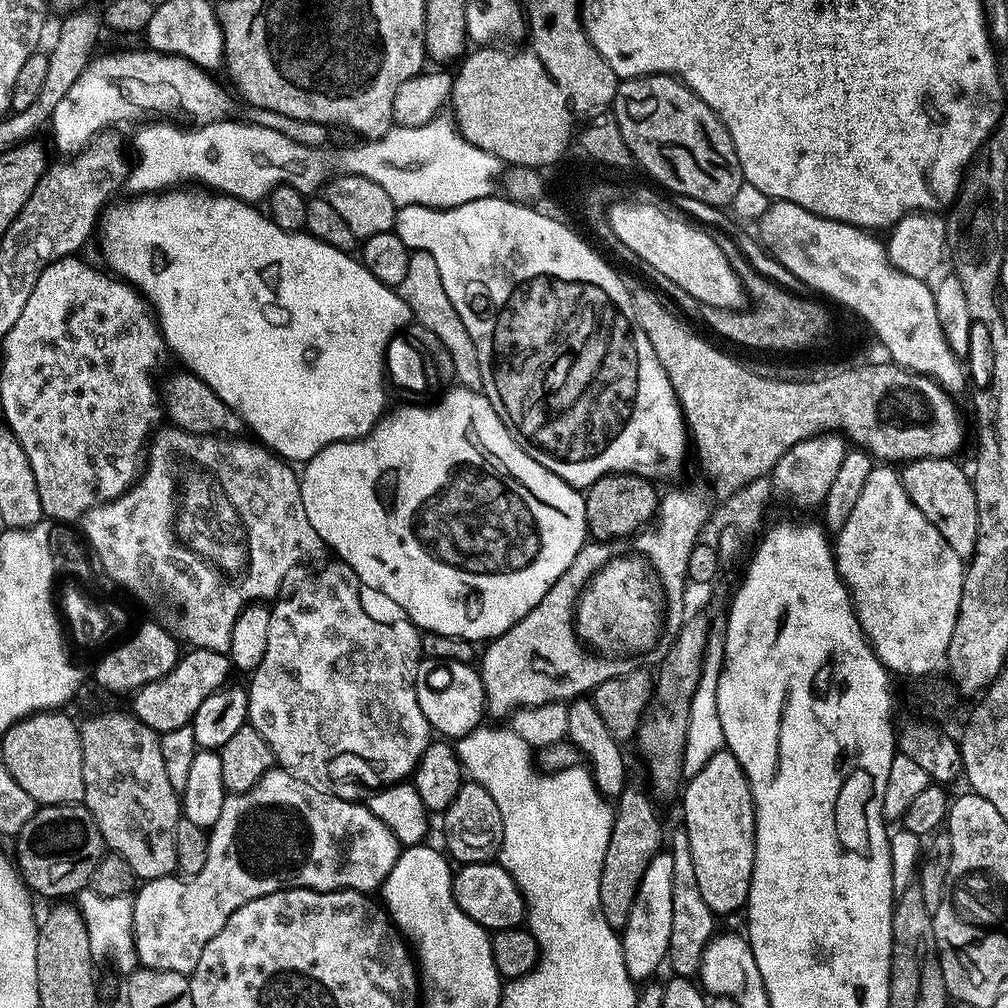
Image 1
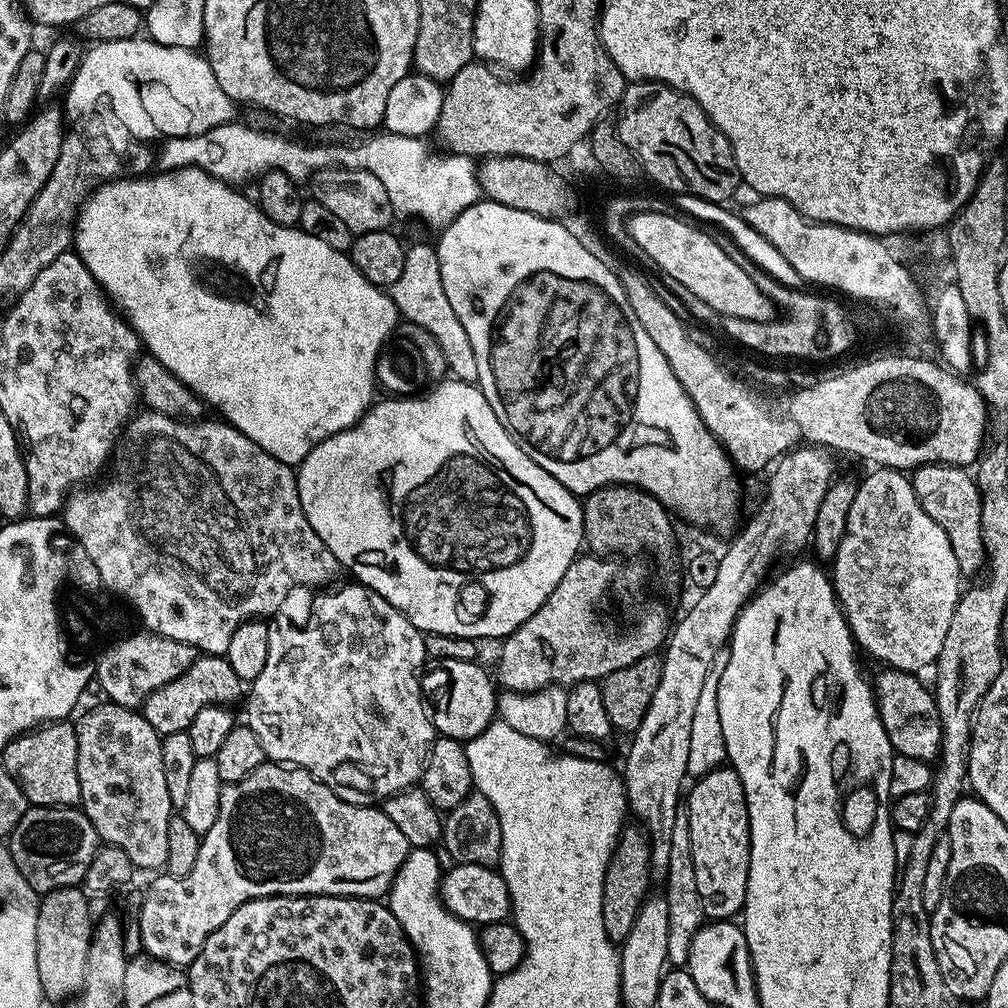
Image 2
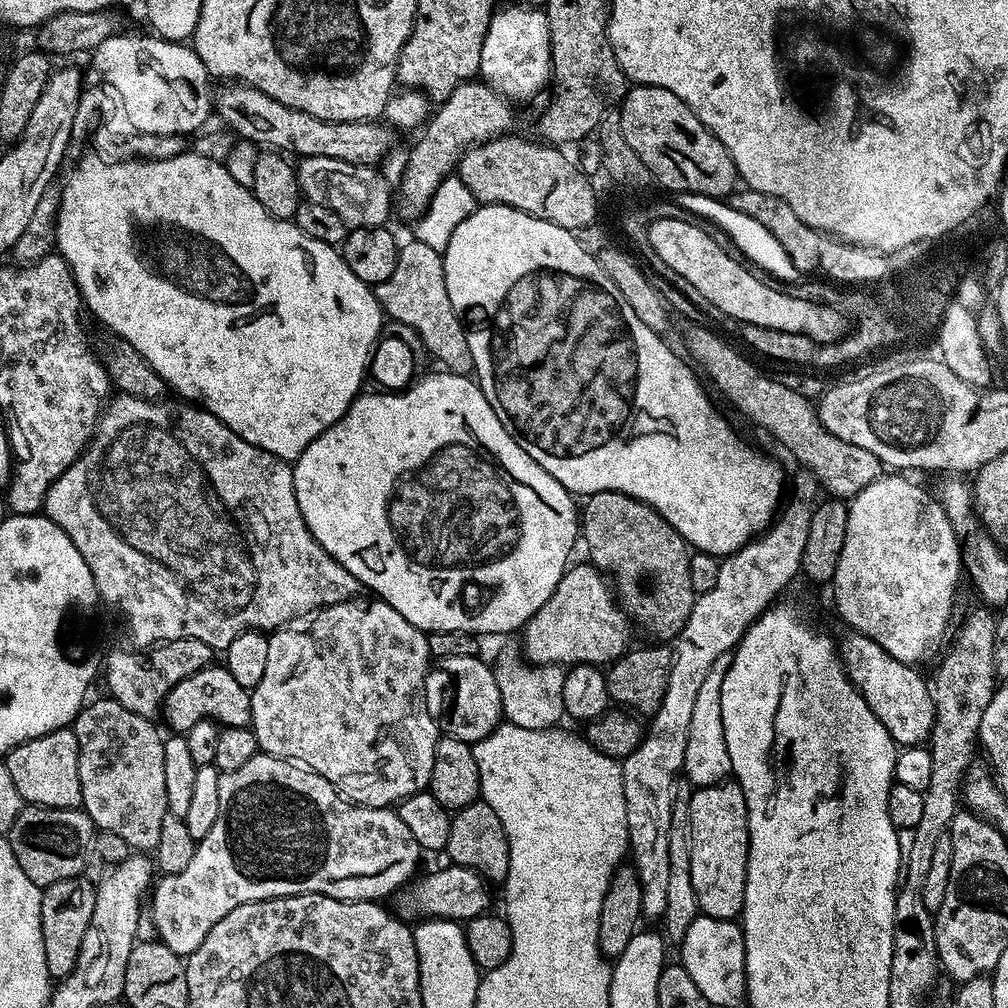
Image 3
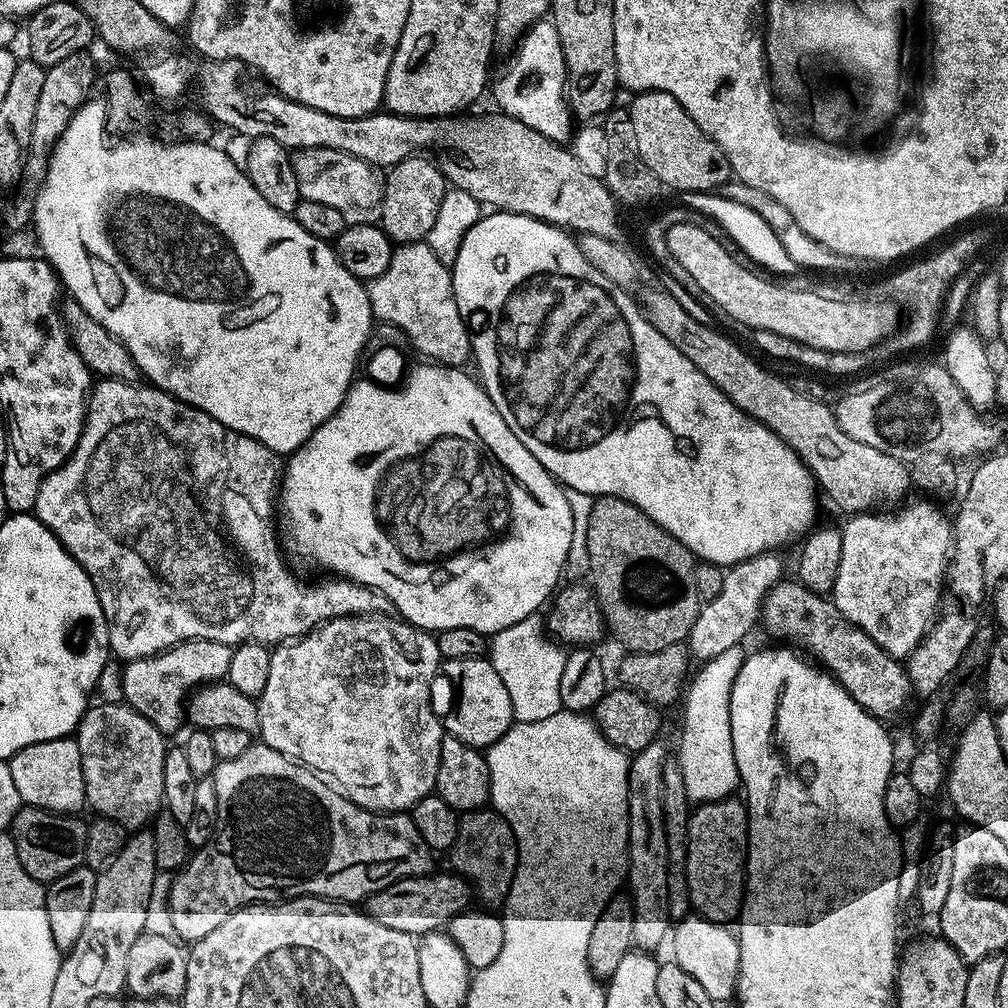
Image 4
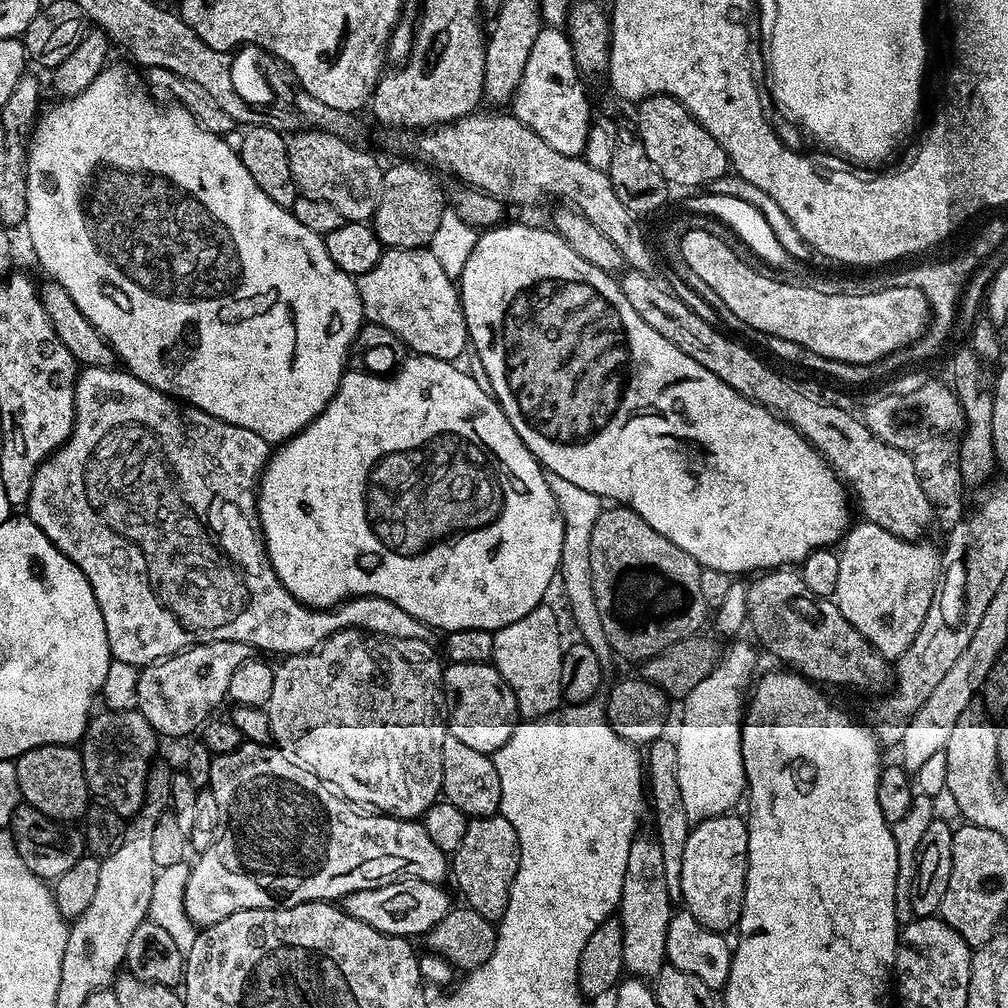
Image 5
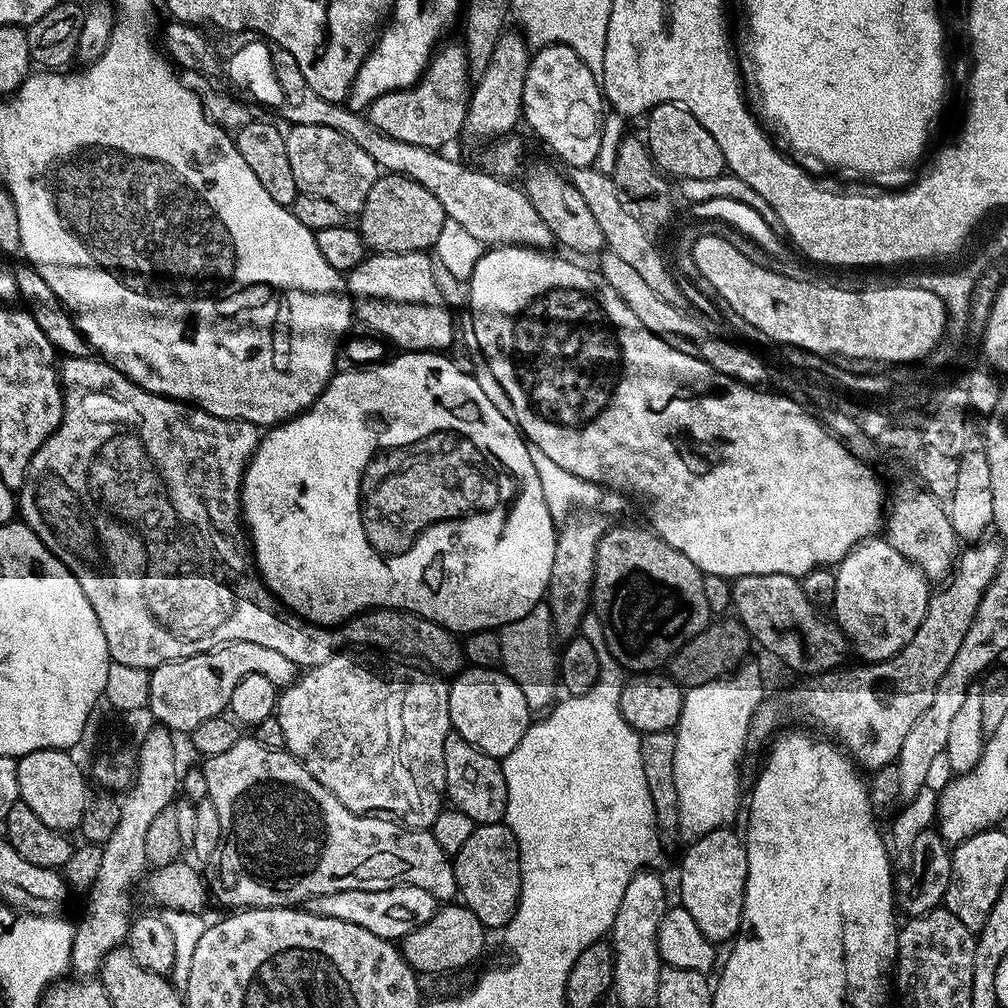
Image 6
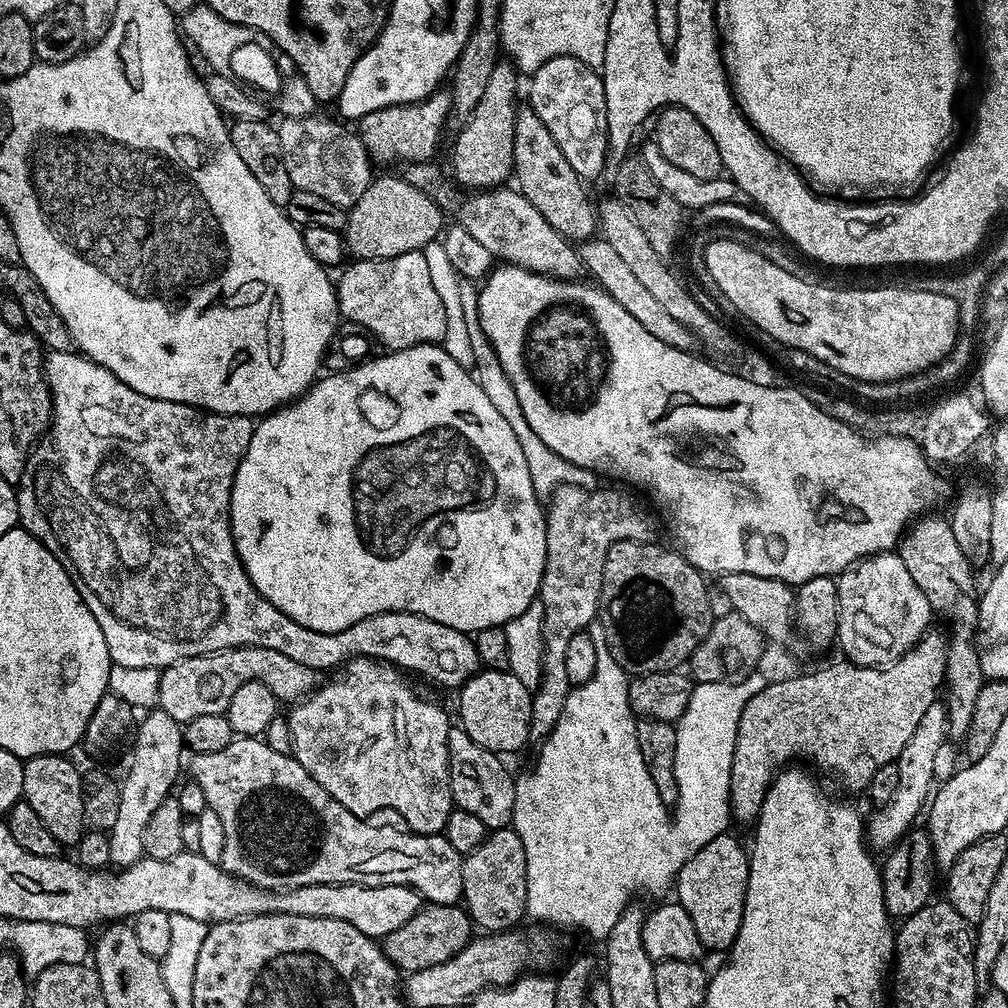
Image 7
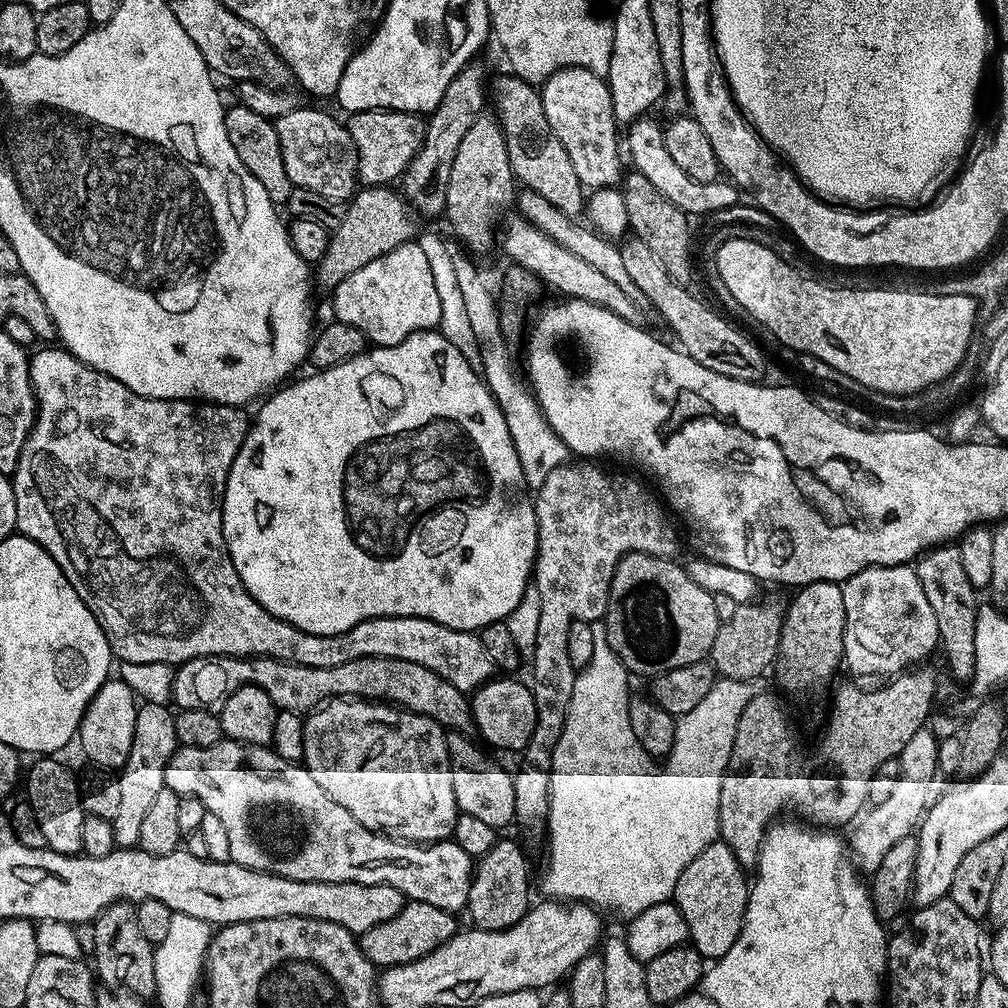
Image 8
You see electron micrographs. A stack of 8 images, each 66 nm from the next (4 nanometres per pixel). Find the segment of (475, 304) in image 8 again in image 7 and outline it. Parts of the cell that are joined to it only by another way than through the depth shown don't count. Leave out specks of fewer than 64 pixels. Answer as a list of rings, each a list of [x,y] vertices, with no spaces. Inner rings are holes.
[[[461,279],[459,294],[461,295],[462,310],[465,313],[466,326],[469,327],[470,342],[473,343],[475,375],[482,388],[486,391],[487,398],[493,403],[498,414],[501,414],[502,418],[509,423],[510,430],[513,430],[514,436],[518,438],[518,444],[522,447],[522,454],[525,455],[526,466],[529,467],[530,480],[534,485],[536,496],[542,502],[547,501],[551,499],[552,493],[562,484],[580,485],[584,489],[595,489],[600,482],[597,473],[574,466],[569,460],[554,453],[554,450],[546,446],[542,438],[538,438],[538,434],[530,429],[529,423],[526,422],[525,415],[522,412],[522,406],[518,404],[518,396],[502,368],[501,360],[486,338],[485,331],[480,327],[480,315],[478,314],[479,287],[471,280]]]

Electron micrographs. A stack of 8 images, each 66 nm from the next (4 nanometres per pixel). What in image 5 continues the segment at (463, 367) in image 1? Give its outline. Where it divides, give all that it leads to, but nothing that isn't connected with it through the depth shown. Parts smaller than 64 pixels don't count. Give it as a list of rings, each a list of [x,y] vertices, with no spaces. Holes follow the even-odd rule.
[[[431,247],[385,248],[378,266],[356,280],[365,321],[377,324],[397,336],[409,353],[439,360],[459,361],[470,341],[466,318],[460,305],[460,294],[453,277],[442,270]]]

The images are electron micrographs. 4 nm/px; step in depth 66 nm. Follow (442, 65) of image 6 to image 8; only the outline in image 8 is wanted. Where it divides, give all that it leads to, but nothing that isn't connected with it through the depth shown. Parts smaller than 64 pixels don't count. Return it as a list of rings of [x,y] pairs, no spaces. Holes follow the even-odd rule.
[[[373,110],[353,112],[347,117],[346,127],[358,154],[356,174],[364,186],[388,186],[399,181],[408,164],[418,154],[424,141],[425,117],[415,116],[412,110]]]

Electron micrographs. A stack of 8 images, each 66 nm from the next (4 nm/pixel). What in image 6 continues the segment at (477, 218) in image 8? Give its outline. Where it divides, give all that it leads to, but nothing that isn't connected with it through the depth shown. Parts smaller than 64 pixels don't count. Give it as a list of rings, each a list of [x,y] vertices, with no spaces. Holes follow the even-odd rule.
[[[505,30],[494,46],[494,54],[490,54],[490,62],[486,70],[477,77],[468,97],[468,113],[464,119],[463,135],[472,140],[495,141],[517,131],[516,123],[522,120],[524,103],[522,90],[526,86],[526,70],[530,59],[528,44],[519,31]]]

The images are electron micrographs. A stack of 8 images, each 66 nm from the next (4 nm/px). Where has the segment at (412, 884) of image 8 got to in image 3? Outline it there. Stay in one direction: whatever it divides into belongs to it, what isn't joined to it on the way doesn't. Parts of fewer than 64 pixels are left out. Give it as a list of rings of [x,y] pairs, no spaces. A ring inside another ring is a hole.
[[[257,751],[250,762],[238,766],[238,770],[221,775],[218,782],[218,818],[210,834],[197,843],[190,866],[177,876],[161,875],[155,881],[150,892],[155,935],[161,944],[174,950],[174,954],[186,958],[202,946],[202,938],[206,938],[206,934],[210,934],[210,930],[214,930],[214,926],[222,922],[230,910],[252,900],[321,892],[339,900],[380,902],[385,899],[383,896],[391,897],[417,875],[416,863],[420,856],[422,850],[418,842],[414,842],[414,834],[410,834],[406,822],[402,822],[399,811],[391,807],[357,806],[344,799],[335,786],[317,772],[291,760],[283,760],[280,756]]]

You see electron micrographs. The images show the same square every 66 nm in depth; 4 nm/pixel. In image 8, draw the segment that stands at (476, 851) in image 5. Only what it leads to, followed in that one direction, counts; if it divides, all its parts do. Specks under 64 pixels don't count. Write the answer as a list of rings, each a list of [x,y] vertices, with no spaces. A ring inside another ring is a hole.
[[[497,839],[495,846],[475,861],[472,873],[472,885],[468,895],[467,911],[472,912],[471,923],[482,930],[506,930],[514,926],[530,907],[528,900],[528,856],[512,840]]]

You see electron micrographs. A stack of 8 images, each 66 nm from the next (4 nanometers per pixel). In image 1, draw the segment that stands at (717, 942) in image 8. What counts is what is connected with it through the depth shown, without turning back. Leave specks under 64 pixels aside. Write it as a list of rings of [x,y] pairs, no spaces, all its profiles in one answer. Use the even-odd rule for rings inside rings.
[[[727,750],[714,754],[698,774],[694,774],[683,785],[684,824],[682,831],[688,835],[690,858],[694,858],[694,878],[698,878],[698,890],[706,906],[720,918],[727,912],[736,912],[748,903],[748,891],[754,870],[754,850],[756,849],[756,811],[750,794],[750,786],[738,758]]]

